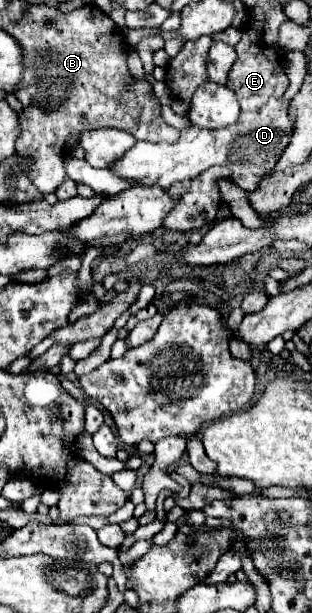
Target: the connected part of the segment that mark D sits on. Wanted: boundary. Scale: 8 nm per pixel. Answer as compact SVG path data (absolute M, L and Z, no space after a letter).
M271 98L267 106L257 112L241 112L239 122L227 130L199 130L187 126L181 130L181 138L175 144L151 144L137 142L123 158L113 162L109 168L121 178L133 180L135 184L151 186L157 184L167 190L171 184L185 178L195 178L211 166L227 166L235 176L235 184L245 192L257 190L259 182L275 170L287 146L287 134L291 132L291 120L287 118L287 100Z

